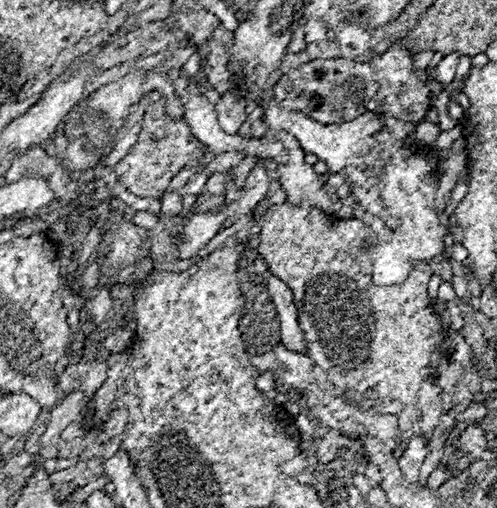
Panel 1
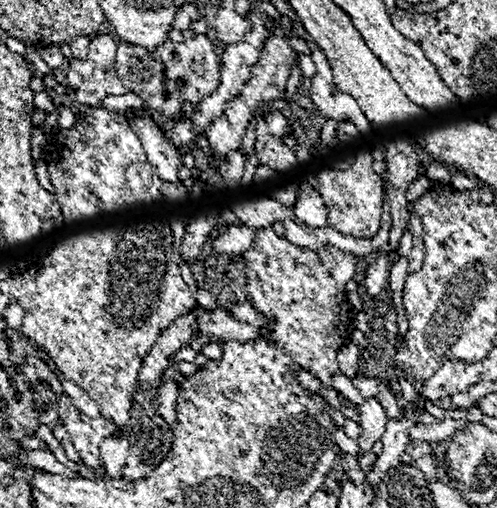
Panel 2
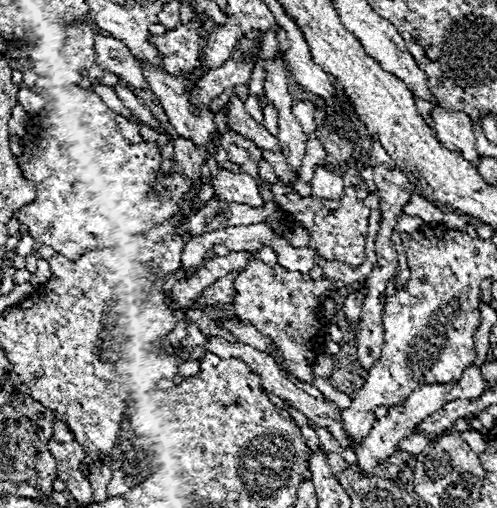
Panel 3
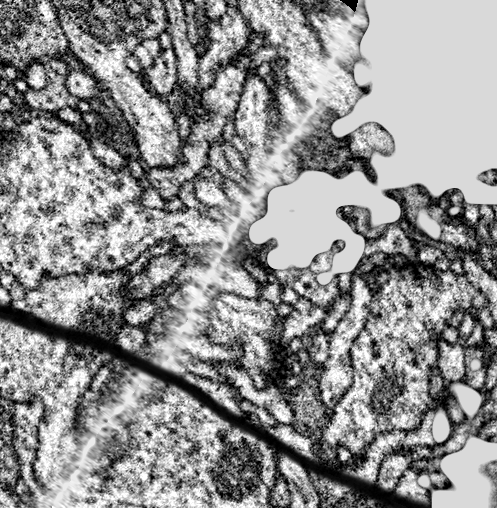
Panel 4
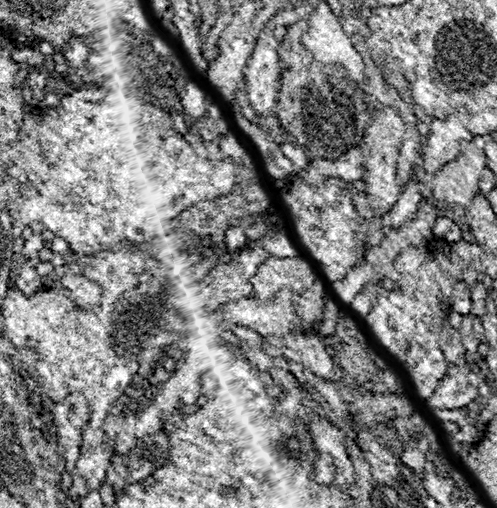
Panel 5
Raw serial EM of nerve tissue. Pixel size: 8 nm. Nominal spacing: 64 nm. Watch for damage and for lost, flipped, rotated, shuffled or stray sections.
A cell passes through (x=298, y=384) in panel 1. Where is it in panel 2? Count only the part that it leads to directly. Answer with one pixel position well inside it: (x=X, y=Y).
(x=220, y=325)

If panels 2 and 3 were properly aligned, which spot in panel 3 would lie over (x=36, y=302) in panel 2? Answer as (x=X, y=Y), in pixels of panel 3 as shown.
(x=27, y=340)

